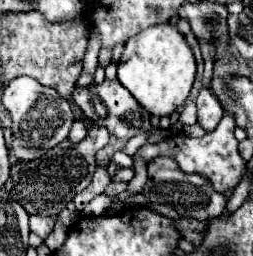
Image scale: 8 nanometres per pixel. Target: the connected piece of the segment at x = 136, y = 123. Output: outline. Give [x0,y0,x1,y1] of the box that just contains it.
[73,79,151,141]

